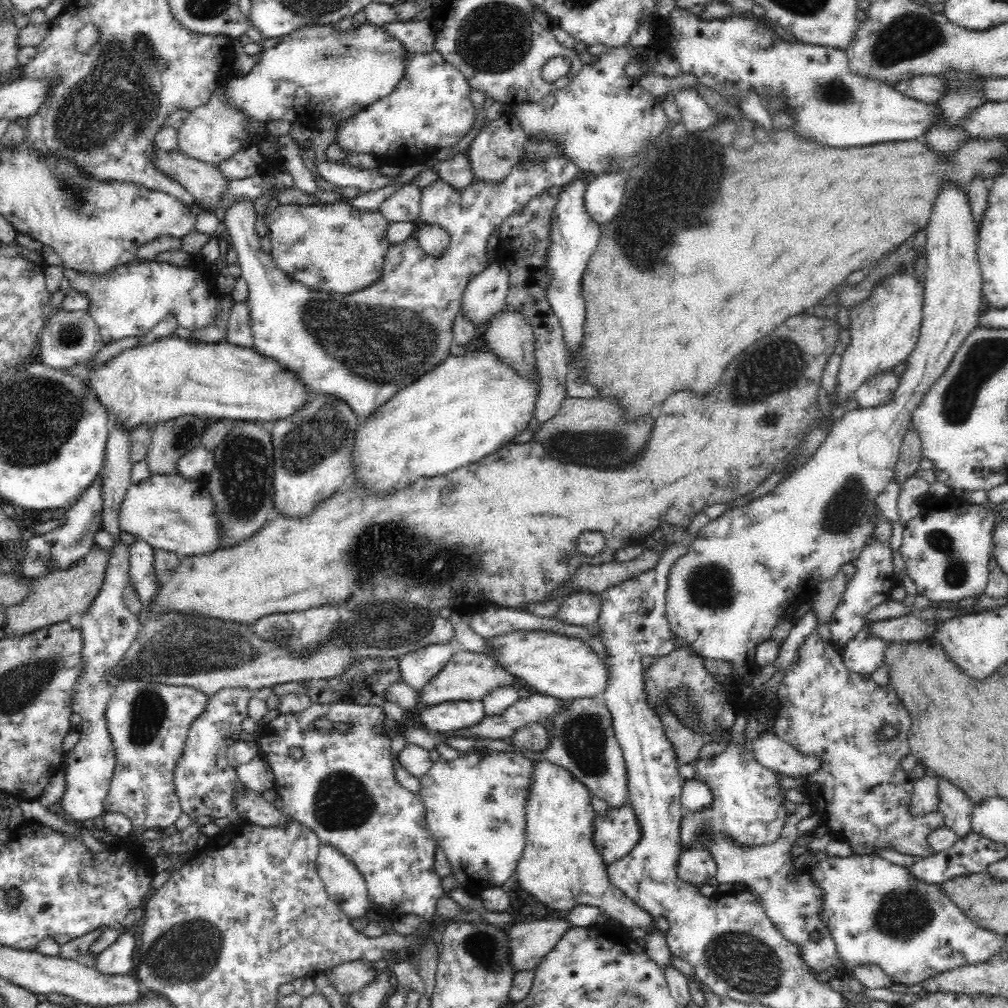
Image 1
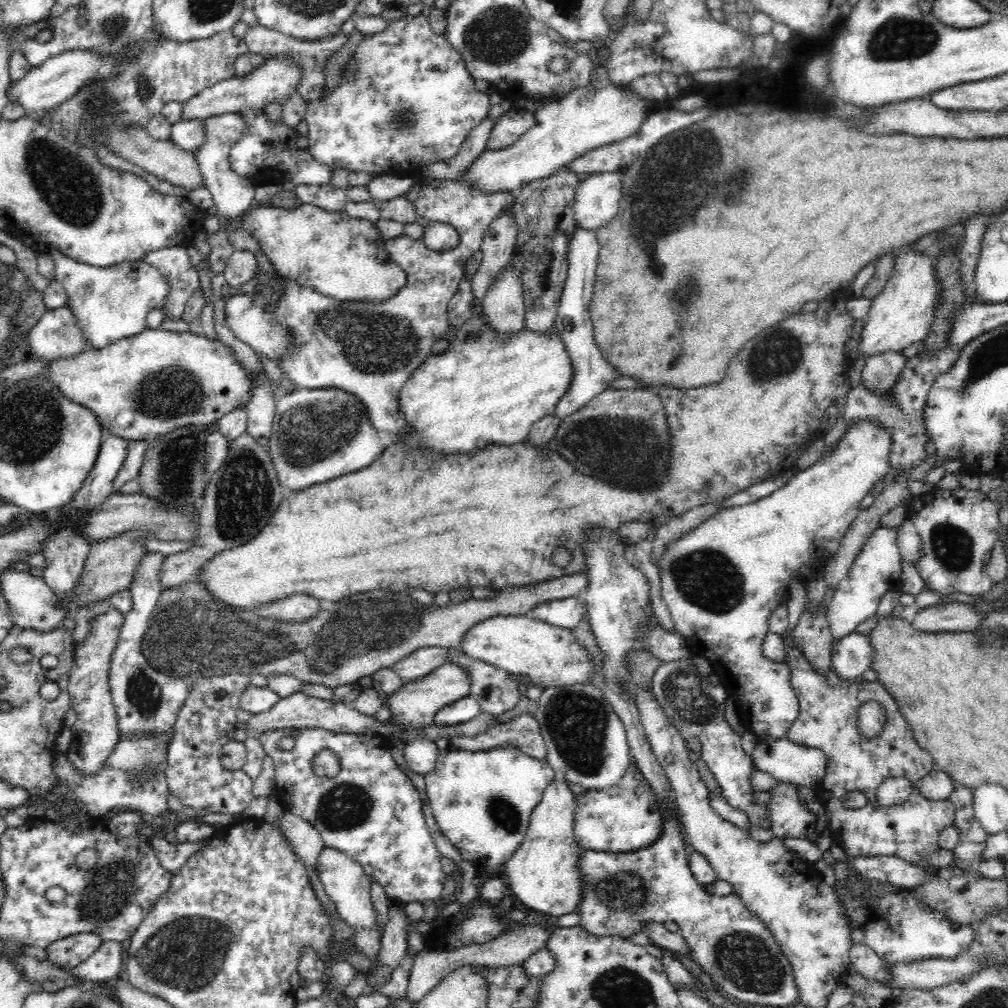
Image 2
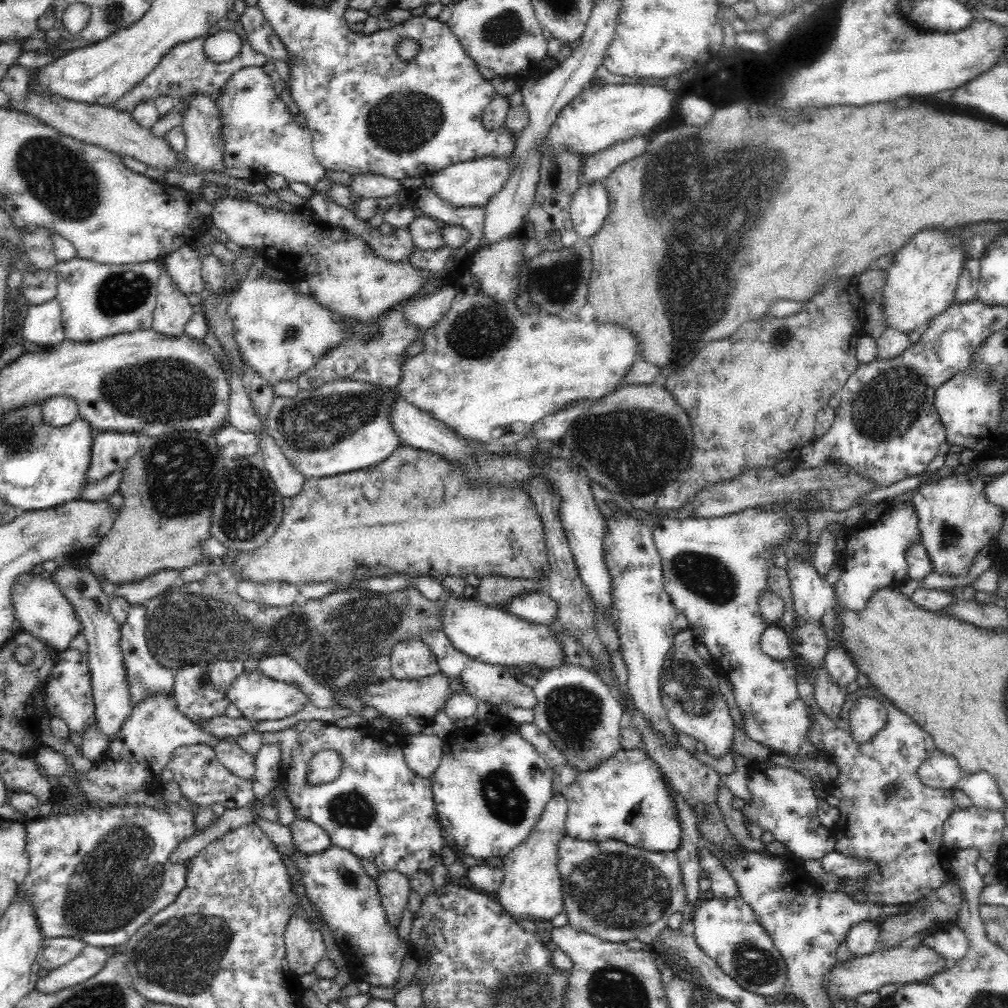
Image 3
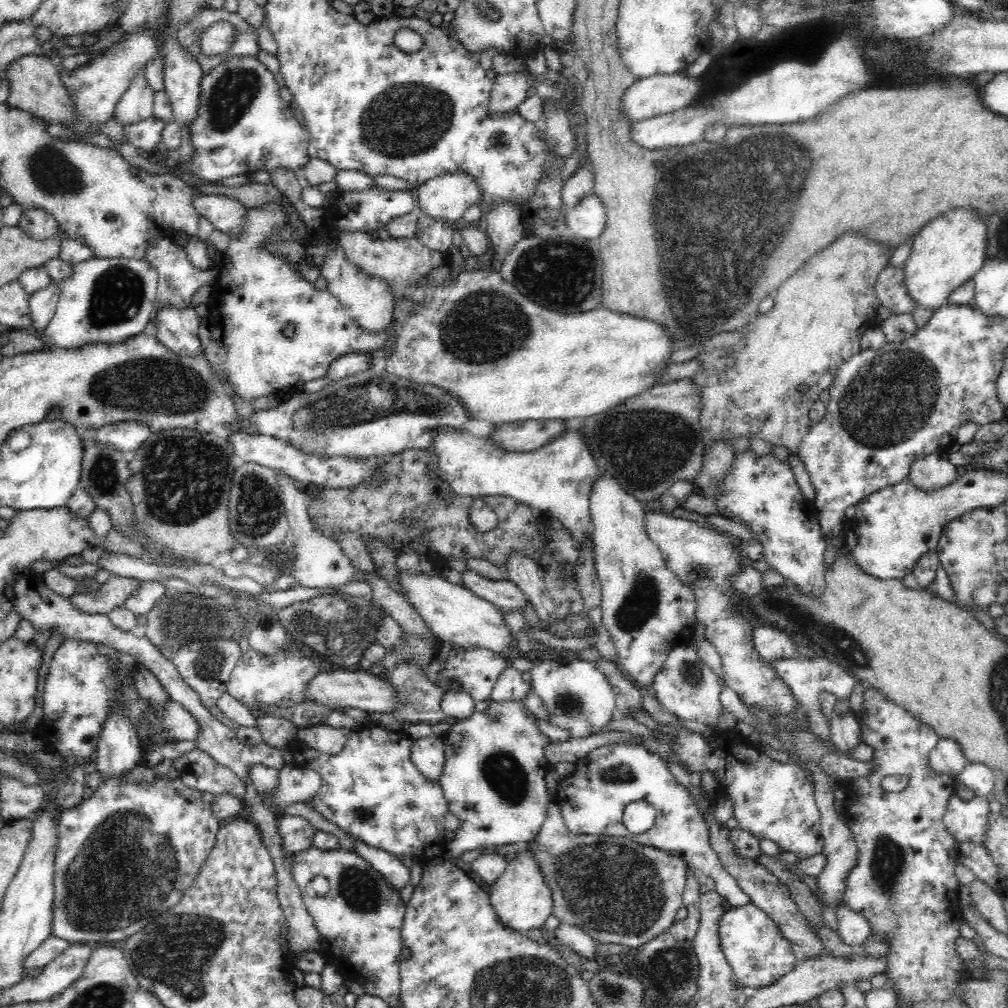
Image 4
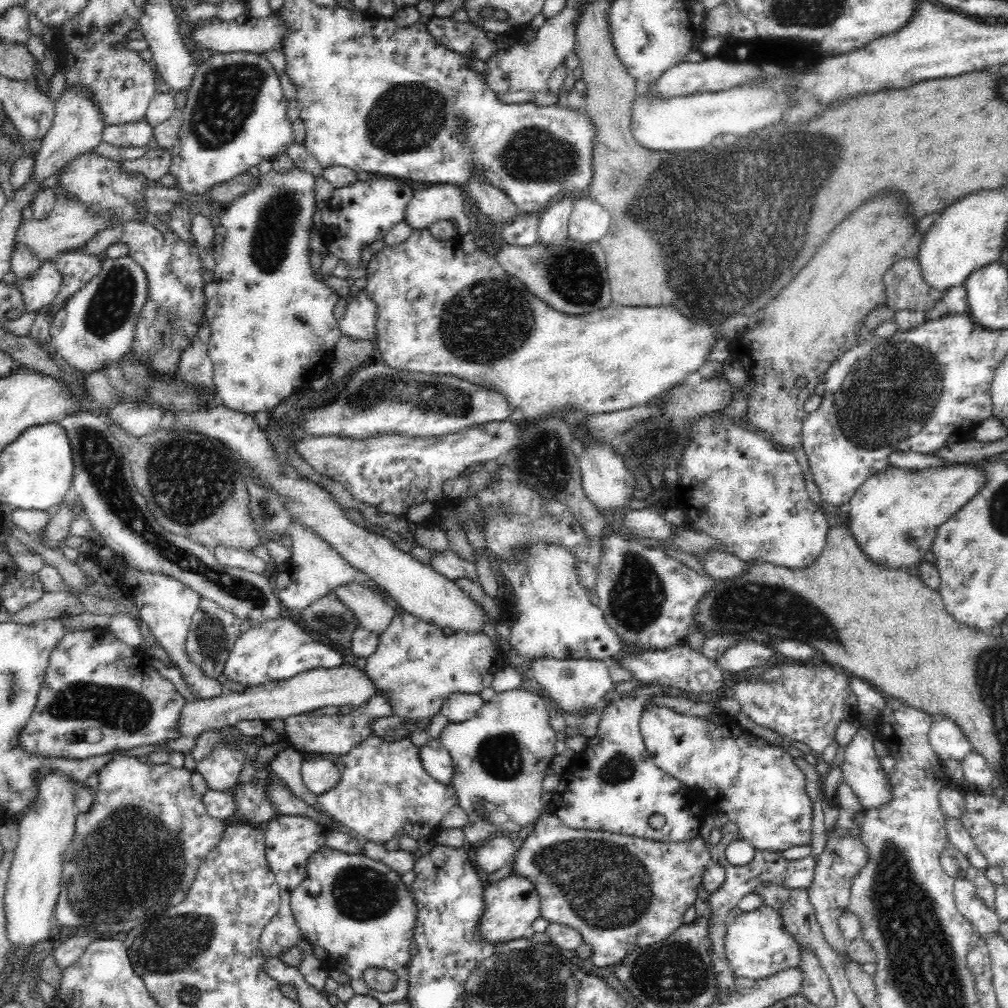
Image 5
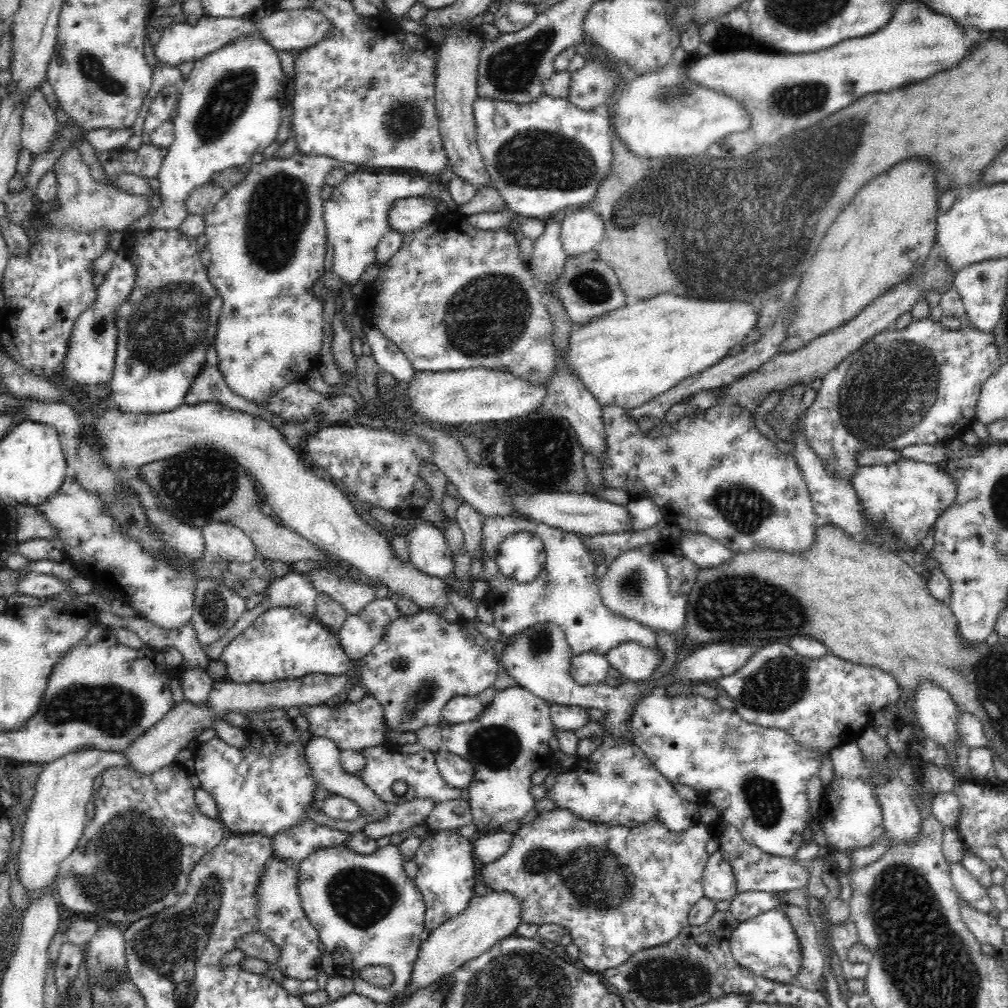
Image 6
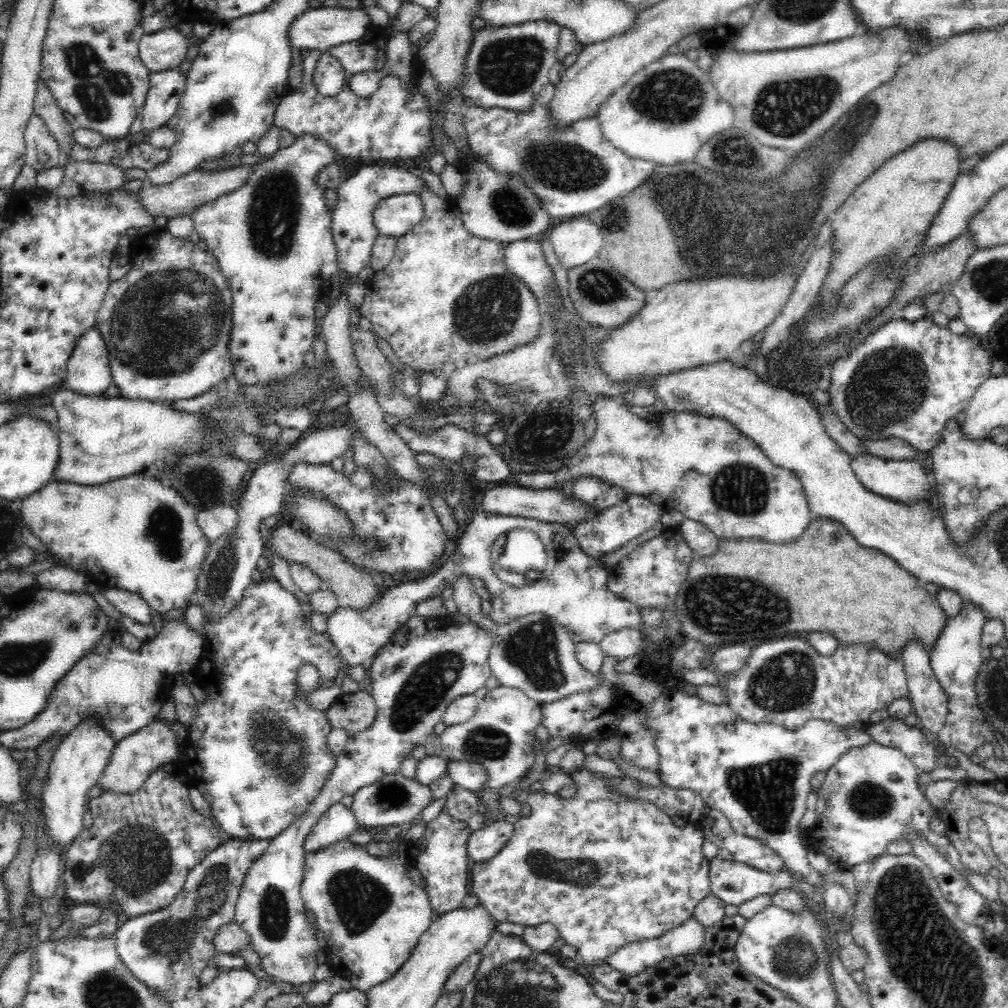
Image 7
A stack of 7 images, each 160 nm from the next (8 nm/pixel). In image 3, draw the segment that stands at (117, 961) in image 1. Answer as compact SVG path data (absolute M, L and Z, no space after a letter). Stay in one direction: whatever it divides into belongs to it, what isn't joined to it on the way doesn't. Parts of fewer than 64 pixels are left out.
M86 945L80 954L70 962L51 970L44 979L32 985L32 990L40 992L58 992L90 980L100 972L110 958L105 947Z

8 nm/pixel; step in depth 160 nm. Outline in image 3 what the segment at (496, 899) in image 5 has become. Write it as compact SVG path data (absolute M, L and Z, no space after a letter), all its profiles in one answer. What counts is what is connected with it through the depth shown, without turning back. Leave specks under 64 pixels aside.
M556 790L542 808L542 814L538 816L538 822L534 824L531 834L512 852L501 858L505 877L497 892L498 902L515 920L538 918L549 921L564 910L565 895L562 875L558 871L557 852L561 840L567 835L566 817L567 800L560 790Z

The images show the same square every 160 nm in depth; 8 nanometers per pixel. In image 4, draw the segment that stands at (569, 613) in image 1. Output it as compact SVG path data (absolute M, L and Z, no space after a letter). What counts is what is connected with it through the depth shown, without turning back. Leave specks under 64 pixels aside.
M467 569L462 573L461 587L471 592L499 609L503 613L522 613L531 604L530 600L512 581L492 581Z

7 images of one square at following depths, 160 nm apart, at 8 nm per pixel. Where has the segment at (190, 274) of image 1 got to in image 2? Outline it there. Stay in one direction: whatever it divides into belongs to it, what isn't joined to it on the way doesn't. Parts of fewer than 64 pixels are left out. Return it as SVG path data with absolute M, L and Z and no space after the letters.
M57 249L47 250L40 256L48 256L55 264L55 280L68 293L68 308L73 312L84 338L94 349L110 346L120 339L140 334L146 328L146 316L154 308L163 309L169 295L169 280L151 264L144 261L124 261L106 268L96 268L90 264L82 264L74 259L63 256Z

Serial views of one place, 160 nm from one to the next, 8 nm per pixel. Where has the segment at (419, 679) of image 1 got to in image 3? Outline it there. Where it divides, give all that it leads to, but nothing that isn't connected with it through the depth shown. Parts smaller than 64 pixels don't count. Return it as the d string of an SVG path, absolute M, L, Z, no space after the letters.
M420 639L396 644L389 658L396 680L416 680L441 672L436 654Z

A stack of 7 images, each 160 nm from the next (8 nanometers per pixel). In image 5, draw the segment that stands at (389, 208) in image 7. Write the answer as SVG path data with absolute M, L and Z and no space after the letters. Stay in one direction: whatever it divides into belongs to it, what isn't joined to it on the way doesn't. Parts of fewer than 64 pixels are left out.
M443 183L440 185L428 185L428 188L420 190L413 194L410 202L405 210L405 221L413 228L413 230L426 229L430 224L439 220L455 220L458 222L458 235L466 234L474 227L472 216L468 212L468 196L463 186L452 185L451 183Z

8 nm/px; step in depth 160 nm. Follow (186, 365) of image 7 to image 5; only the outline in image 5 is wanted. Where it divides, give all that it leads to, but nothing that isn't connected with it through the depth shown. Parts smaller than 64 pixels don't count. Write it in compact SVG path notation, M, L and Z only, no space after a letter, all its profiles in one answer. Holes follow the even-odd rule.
M130 221L117 227L106 227L92 235L78 249L78 254L96 256L101 259L112 243L126 243L130 257L142 265L149 284L149 298L137 318L137 330L132 349L125 358L145 360L161 376L168 376L177 370L180 352L188 346L190 338L196 334L198 322L205 311L205 296L202 275L205 269L198 258L200 247L186 245L176 233L158 231L147 221ZM121 400L110 409L107 421L116 428L120 427L126 435L140 438L159 428L163 414L164 411L150 403Z

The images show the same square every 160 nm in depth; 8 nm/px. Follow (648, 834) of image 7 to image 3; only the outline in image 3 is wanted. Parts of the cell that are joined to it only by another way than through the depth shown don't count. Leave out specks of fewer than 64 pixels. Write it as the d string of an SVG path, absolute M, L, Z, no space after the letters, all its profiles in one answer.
M567 834L559 844L557 855L565 895L563 911L568 915L572 928L613 943L626 943L638 938L644 942L645 948L651 948L655 937L667 928L668 918L675 912L684 913L687 896L682 870L674 850L650 852L620 841L593 843L574 839Z

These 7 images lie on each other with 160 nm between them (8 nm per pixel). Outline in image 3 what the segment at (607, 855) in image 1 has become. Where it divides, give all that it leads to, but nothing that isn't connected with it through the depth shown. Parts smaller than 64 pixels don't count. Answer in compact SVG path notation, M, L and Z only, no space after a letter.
M638 748L619 750L609 761L601 762L591 771L578 773L574 783L560 786L559 790L567 800L567 834L574 839L593 843L615 840L650 852L675 851L680 844L680 825L672 804L674 793L662 779L659 766Z

